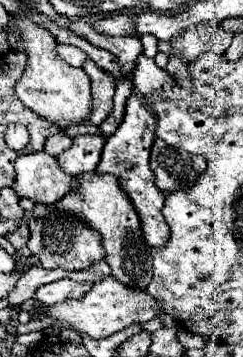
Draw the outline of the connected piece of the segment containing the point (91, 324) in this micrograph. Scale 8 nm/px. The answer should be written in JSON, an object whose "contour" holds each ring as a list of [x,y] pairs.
{"contour":[[[107,276],[101,282],[95,282],[95,286],[81,300],[65,300],[47,308],[47,316],[57,320],[51,326],[57,334],[63,330],[75,330],[79,334],[87,334],[97,340],[107,338],[115,332],[121,332],[133,322],[153,320],[159,312],[161,312],[161,306],[147,292],[129,290],[127,286],[121,286],[121,282],[117,282],[113,276]]]}

